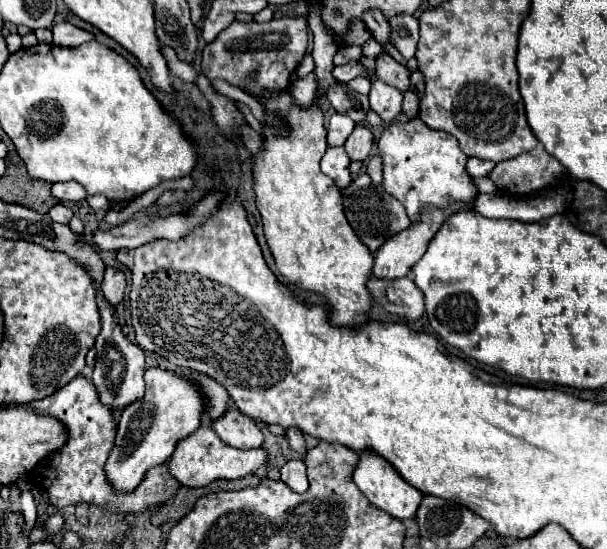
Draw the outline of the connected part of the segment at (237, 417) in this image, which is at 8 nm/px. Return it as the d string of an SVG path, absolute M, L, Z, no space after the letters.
M237 408L227 410L209 426L225 444L233 448L259 448L263 444L263 434L259 426L249 416L243 416L243 412L239 412Z

